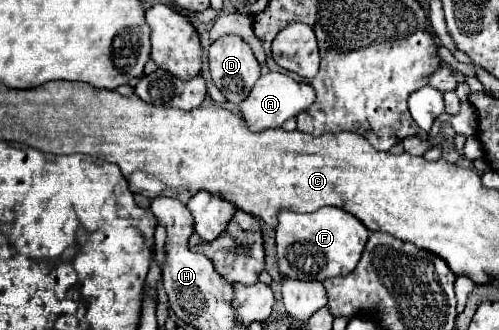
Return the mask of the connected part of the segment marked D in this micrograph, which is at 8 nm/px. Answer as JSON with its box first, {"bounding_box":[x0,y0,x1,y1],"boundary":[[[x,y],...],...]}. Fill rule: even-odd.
{"bounding_box":[210,36,260,104],"boundary":[[[222,36],[210,46],[210,76],[228,102],[240,104],[260,78],[260,64],[240,36]]]}

